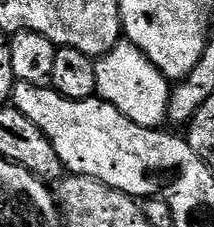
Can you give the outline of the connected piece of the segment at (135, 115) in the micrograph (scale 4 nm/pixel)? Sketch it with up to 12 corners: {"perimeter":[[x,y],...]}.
{"perimeter":[[134,45],[96,62],[100,100],[144,129],[169,116],[171,85]]}

